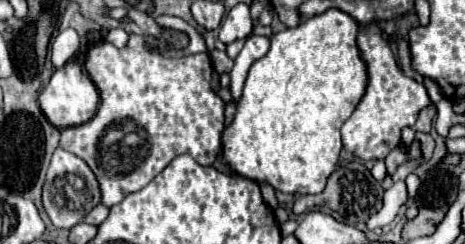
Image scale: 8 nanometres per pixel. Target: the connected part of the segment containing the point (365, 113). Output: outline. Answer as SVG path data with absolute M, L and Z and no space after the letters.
M358 22L358 38L356 38L360 58L366 62L368 86L366 92L356 106L354 114L342 124L342 148L360 160L384 160L390 150L394 150L400 142L400 132L406 126L414 126L418 112L430 106L430 96L422 84L412 78L406 78L398 68L394 54L388 42L382 38L380 26L376 22L362 24Z

